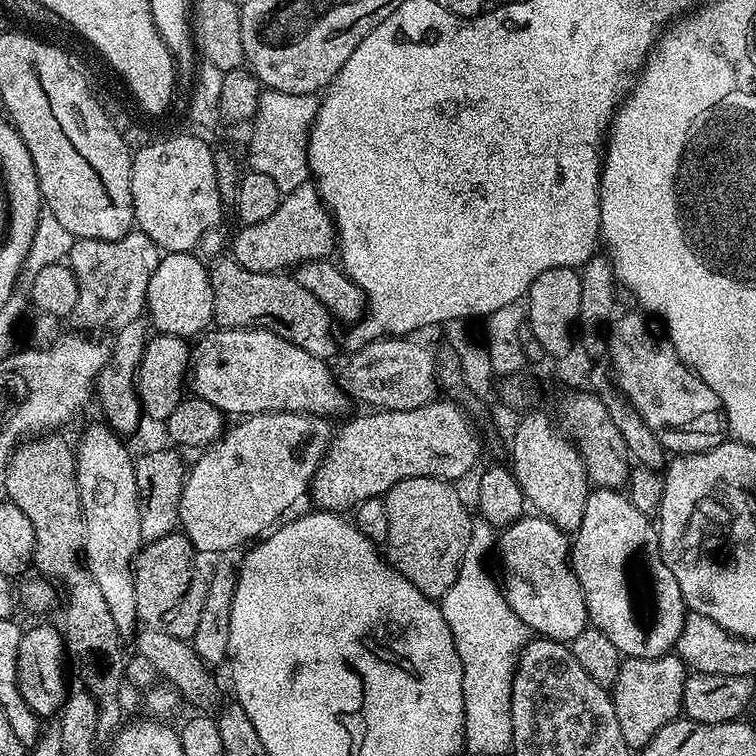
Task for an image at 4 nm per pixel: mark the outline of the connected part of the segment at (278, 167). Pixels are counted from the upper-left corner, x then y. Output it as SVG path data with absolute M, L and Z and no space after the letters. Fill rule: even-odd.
M272 89L261 91L256 115L250 126L247 167L253 172L269 175L283 195L288 195L309 181L309 134L319 108L320 100L315 93L292 95Z

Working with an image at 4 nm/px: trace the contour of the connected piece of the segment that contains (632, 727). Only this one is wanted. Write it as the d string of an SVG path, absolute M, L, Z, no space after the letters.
M669 654L658 658L621 659L618 678L610 689L614 710L618 714L618 726L622 726L622 738L626 738L629 749L644 748L671 720L681 715L684 706L684 684L688 681L689 669L679 656Z

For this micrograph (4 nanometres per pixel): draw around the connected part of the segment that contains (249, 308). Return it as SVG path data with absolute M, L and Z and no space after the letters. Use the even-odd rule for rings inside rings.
M231 258L216 260L208 268L210 286L214 290L214 310L212 311L215 323L221 328L265 328L306 350L306 354L314 354L314 358L328 360L331 352L338 348L338 336L332 333L334 317L326 305L318 302L306 286L298 286L298 282L291 275L275 272L251 272Z

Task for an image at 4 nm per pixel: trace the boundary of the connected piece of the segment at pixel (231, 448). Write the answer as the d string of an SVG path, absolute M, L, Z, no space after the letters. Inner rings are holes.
M263 412L237 419L233 424L236 425L233 428L231 425L219 440L197 455L200 457L190 464L184 477L179 527L200 554L243 549L249 542L263 537L283 512L290 511L303 496L305 499L309 495L314 474L334 435L334 428L325 417L312 416L309 412Z

